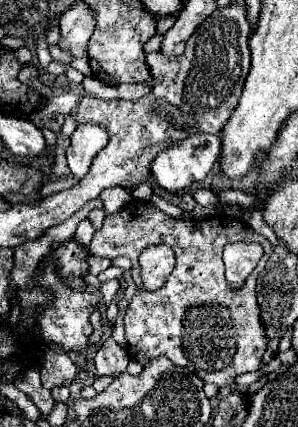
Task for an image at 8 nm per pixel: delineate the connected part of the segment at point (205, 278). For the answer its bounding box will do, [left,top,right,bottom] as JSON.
[90,200,272,386]

